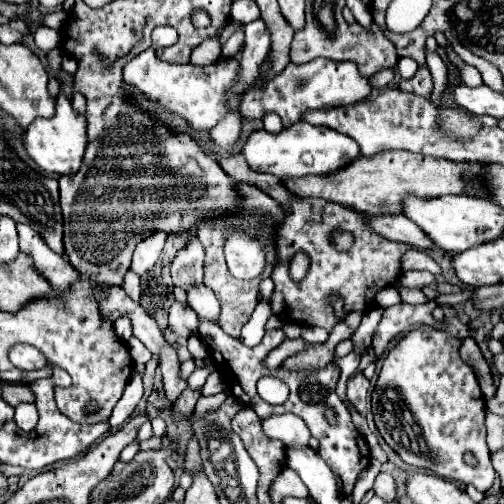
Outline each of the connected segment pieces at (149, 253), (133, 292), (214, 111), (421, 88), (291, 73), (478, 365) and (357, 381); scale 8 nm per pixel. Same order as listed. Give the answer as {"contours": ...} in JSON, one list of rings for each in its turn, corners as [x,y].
{"contours":[[[[162,232],[142,240],[134,250],[134,258],[132,258],[132,266],[130,266],[132,272],[136,272],[138,276],[146,274],[150,270],[150,266],[156,264],[158,256],[164,248],[164,242],[166,242],[166,236]]],[[[128,272],[126,274],[126,278],[124,278],[124,282],[122,282],[122,288],[126,290],[126,294],[132,298],[132,300],[140,300],[140,292],[142,292],[142,288],[140,288],[140,278],[138,276],[132,276],[132,272]]],[[[154,48],[144,50],[124,66],[124,82],[138,88],[150,100],[160,102],[168,112],[176,112],[190,122],[192,128],[214,128],[226,116],[226,92],[238,80],[240,60],[220,58],[210,66],[194,64],[168,64],[156,58]]],[[[418,68],[418,72],[416,72],[414,78],[400,80],[400,90],[412,92],[412,94],[418,94],[418,96],[424,96],[424,98],[430,98],[432,78],[430,78],[428,68]]],[[[270,56],[262,62],[258,80],[252,88],[248,88],[240,98],[240,116],[242,118],[262,118],[264,112],[276,112],[282,118],[282,124],[294,124],[300,120],[302,112],[316,108],[336,108],[356,104],[366,100],[372,92],[368,78],[360,76],[354,62],[336,62],[328,58],[316,58],[306,64],[290,62],[280,74],[274,78],[266,78],[270,72]]],[[[470,336],[462,340],[460,358],[474,370],[474,374],[476,374],[476,378],[478,378],[478,384],[480,384],[480,388],[482,388],[482,394],[484,394],[486,398],[492,398],[494,392],[496,392],[496,388],[494,388],[494,384],[492,384],[490,366],[486,364],[486,360],[484,360],[484,356],[482,356],[478,344],[476,344]]],[[[356,372],[354,376],[348,378],[346,388],[348,388],[348,400],[360,410],[362,416],[366,416],[366,410],[368,410],[368,388],[370,388],[370,380],[368,380],[362,372]]]]}

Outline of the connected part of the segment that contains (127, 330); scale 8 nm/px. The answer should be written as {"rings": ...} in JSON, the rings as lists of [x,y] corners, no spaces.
{"rings":[[[120,318],[114,322],[114,328],[116,328],[116,334],[120,336],[120,340],[128,340],[132,336],[132,326],[130,326],[130,320],[128,318]]]}

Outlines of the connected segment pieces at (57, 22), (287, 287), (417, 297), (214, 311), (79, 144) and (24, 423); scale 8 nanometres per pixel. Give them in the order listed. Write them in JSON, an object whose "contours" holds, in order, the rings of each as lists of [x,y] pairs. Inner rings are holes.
{"contours":[[[[58,10],[58,12],[52,12],[52,14],[44,16],[44,18],[42,18],[42,24],[48,26],[48,28],[60,28],[66,16],[68,16],[66,10]]],[[[290,198],[282,204],[284,220],[276,224],[274,244],[278,262],[272,272],[274,292],[270,296],[272,314],[278,318],[286,316],[288,322],[298,326],[320,326],[330,332],[342,320],[336,318],[330,304],[326,304],[326,296],[330,292],[338,292],[344,296],[346,312],[366,312],[376,304],[376,294],[382,288],[394,286],[402,274],[402,256],[412,246],[400,242],[388,242],[382,236],[376,236],[368,228],[364,228],[364,216],[354,212],[352,208],[344,208],[334,202],[324,202],[320,198]],[[332,230],[348,230],[354,234],[354,246],[348,252],[338,252],[330,244]],[[296,252],[306,252],[312,258],[310,270],[302,282],[292,282],[286,266],[290,264]],[[368,290],[368,300],[366,300]]],[[[396,284],[396,288],[398,288],[400,296],[402,296],[402,302],[416,304],[416,302],[428,302],[430,300],[428,296],[424,296],[422,290],[404,290],[404,288],[400,288],[400,284]]],[[[200,284],[196,288],[190,288],[186,294],[188,294],[190,308],[198,314],[198,318],[210,320],[210,322],[218,322],[220,320],[218,298],[216,298],[216,294],[208,286]]],[[[61,82],[60,93],[56,98],[56,112],[52,118],[36,118],[24,134],[24,148],[28,156],[46,172],[54,174],[72,174],[80,168],[84,148],[86,148],[86,118],[72,110],[70,100],[64,94],[64,84]]],[[[30,402],[18,404],[18,406],[16,406],[14,420],[16,420],[18,428],[22,428],[24,432],[36,428],[36,424],[38,424],[38,410],[36,410],[36,404],[30,404]]]]}

